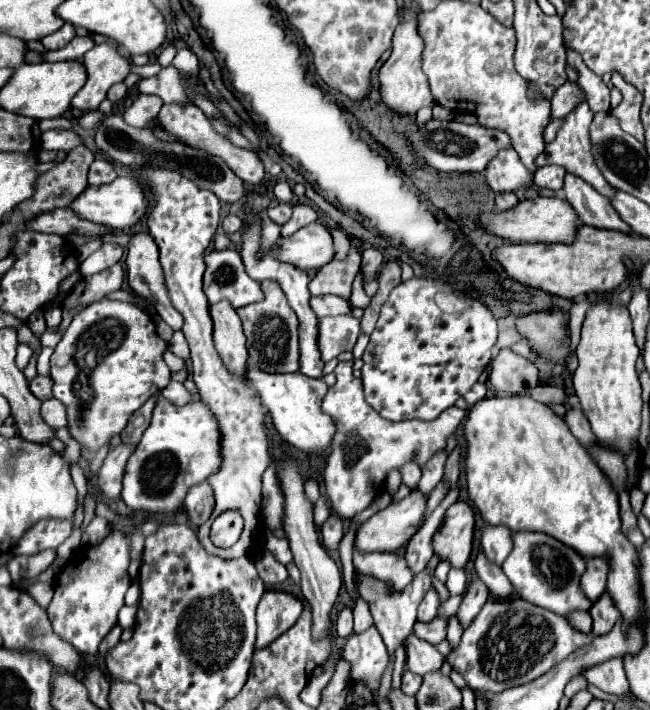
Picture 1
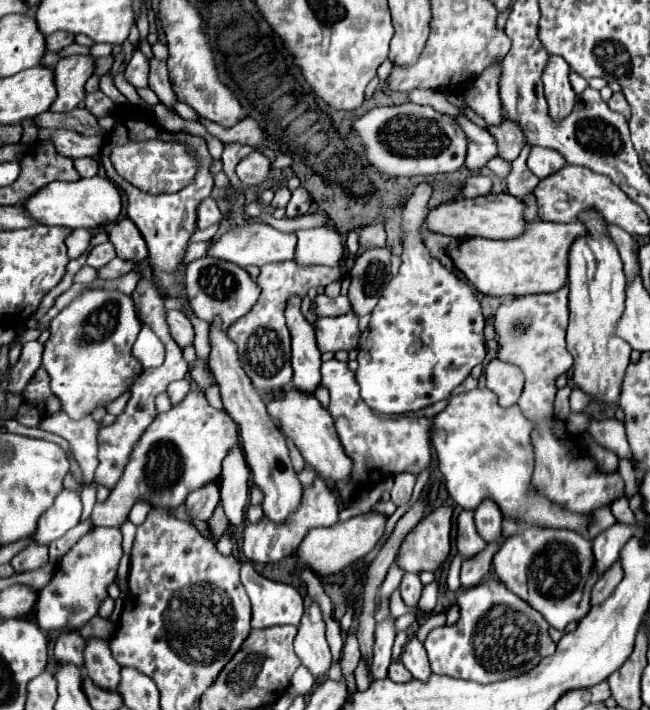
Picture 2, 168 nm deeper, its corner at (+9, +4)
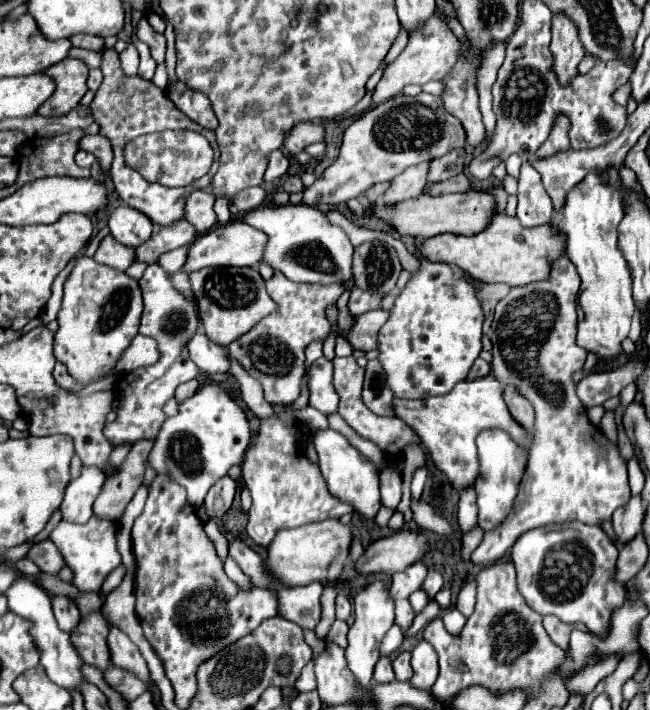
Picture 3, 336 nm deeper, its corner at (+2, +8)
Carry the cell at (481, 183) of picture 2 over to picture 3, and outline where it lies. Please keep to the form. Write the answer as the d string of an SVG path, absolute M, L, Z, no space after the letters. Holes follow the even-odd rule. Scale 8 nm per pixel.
M460 174L460 176L454 176L452 180L444 180L440 184L430 186L430 194L440 196L440 194L448 194L448 192L468 192L470 188L472 188L470 178L466 174Z

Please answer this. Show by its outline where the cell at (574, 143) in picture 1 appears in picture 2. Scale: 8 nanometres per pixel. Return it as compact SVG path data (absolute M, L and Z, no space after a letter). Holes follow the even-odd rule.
M549 56L549 62L543 70L543 84L545 84L545 98L549 102L549 114L555 120L565 118L573 104L575 92L569 84L569 64L561 60L561 56Z

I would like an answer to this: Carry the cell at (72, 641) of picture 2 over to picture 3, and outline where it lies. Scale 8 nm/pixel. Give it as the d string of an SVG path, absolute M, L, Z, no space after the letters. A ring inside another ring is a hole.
M54 596L52 600L52 610L56 616L56 622L60 626L60 630L64 632L72 632L72 628L76 628L76 624L80 622L80 610L76 604L72 604L72 600L68 600L66 596Z

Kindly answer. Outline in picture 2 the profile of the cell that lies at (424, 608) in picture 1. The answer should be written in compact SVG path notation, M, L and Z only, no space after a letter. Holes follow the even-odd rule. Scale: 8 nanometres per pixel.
M405 574L403 576L403 580L399 584L399 592L401 592L401 598L407 606L417 606L421 590L423 590L423 584L419 580L419 574Z

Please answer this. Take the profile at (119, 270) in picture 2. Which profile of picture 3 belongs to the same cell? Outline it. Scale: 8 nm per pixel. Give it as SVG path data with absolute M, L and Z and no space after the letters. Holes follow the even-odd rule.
M180 220L180 224L174 224L172 228L160 228L152 234L148 242L136 248L136 262L156 264L164 252L180 248L192 242L196 236L198 232L196 228L192 228L192 224L188 224L188 220Z

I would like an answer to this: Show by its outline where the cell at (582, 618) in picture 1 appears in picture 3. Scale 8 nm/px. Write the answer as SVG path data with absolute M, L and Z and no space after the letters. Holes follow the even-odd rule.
M544 616L544 628L551 640L560 648L568 648L568 638L570 638L570 632L574 630L572 624L560 622L556 616Z

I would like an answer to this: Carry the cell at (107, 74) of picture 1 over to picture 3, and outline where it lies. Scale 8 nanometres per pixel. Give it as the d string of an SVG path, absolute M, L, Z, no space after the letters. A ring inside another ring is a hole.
M64 58L62 62L50 66L46 74L56 82L56 92L48 102L40 106L38 112L44 116L60 116L78 106L78 102L88 90L88 66L82 60Z

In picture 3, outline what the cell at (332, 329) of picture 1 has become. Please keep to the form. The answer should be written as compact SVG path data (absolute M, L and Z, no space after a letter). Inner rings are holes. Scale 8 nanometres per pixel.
M384 310L366 312L364 316L356 316L350 330L346 330L340 336L344 336L352 344L354 350L362 350L362 352L374 350L376 348L376 332L382 328L384 320L388 320L388 312L384 312Z

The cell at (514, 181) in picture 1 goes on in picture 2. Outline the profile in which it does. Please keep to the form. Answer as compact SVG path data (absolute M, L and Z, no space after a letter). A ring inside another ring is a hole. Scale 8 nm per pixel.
M463 114L455 116L455 120L457 120L457 124L461 124L461 128L463 128L467 140L469 140L465 166L467 166L469 170L475 170L475 172L477 172L477 170L481 170L491 158L497 156L497 142L495 142L495 138L493 138L487 130L479 128L477 124L473 124L473 122L471 122L469 118L465 118Z

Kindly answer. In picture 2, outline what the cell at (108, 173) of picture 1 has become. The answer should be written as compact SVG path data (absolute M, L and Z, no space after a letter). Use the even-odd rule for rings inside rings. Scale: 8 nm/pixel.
M77 158L77 160L73 160L73 162L75 162L77 172L79 172L83 178L97 176L99 164L97 164L97 160L95 160L95 158Z

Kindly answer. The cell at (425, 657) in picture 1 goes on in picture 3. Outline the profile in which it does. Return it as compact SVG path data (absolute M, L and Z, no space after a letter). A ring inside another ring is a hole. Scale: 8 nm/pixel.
M426 640L418 642L416 648L412 650L412 668L414 668L414 676L410 682L416 688L434 686L438 678L438 660L436 660L436 650Z

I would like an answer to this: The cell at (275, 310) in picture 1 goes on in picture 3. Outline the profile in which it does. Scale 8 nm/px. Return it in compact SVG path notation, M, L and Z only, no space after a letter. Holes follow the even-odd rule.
M274 272L274 276L270 280L266 280L266 290L270 294L270 298L276 302L276 310L262 318L252 330L248 330L244 336L240 336L238 340L230 342L230 354L244 366L244 370L254 376L262 388L264 388L264 398L274 404L274 406L290 406L298 396L300 396L300 386L304 382L304 374L306 374L306 366L304 366L304 350L312 340L324 340L330 332L330 322L326 320L326 306L336 302L340 298L340 294L344 292L344 284L342 282L334 282L334 284L306 284L306 282L292 282L288 280L282 272Z

